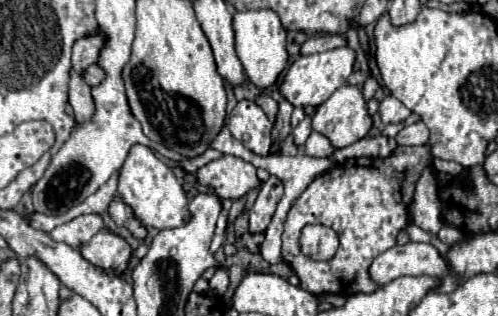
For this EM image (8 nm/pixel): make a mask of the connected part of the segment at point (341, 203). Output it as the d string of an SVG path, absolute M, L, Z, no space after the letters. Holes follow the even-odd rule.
M427 145L421 147L397 147L393 155L387 159L347 159L339 163L335 169L319 175L303 193L301 197L293 203L287 221L285 221L285 231L283 231L283 259L293 267L297 277L301 279L301 287L313 295L321 293L357 293L365 291L371 293L377 289L377 285L369 279L369 265L373 257L383 253L385 249L393 247L397 243L397 233L409 225L409 203L413 199L415 183L421 175L421 171L431 163L431 151ZM307 223L321 223L321 225L331 225L337 235L339 235L339 253L335 253L333 259L329 261L311 261L307 259L301 249L299 249L299 233Z

